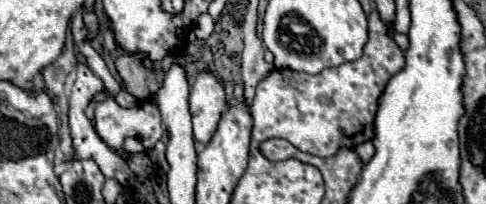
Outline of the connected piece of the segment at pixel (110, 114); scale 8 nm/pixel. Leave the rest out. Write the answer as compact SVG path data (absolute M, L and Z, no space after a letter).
M107 98L94 109L94 125L98 135L114 153L120 153L126 137L140 135L140 141L146 149L154 147L162 137L162 121L154 103L122 109L114 98Z

